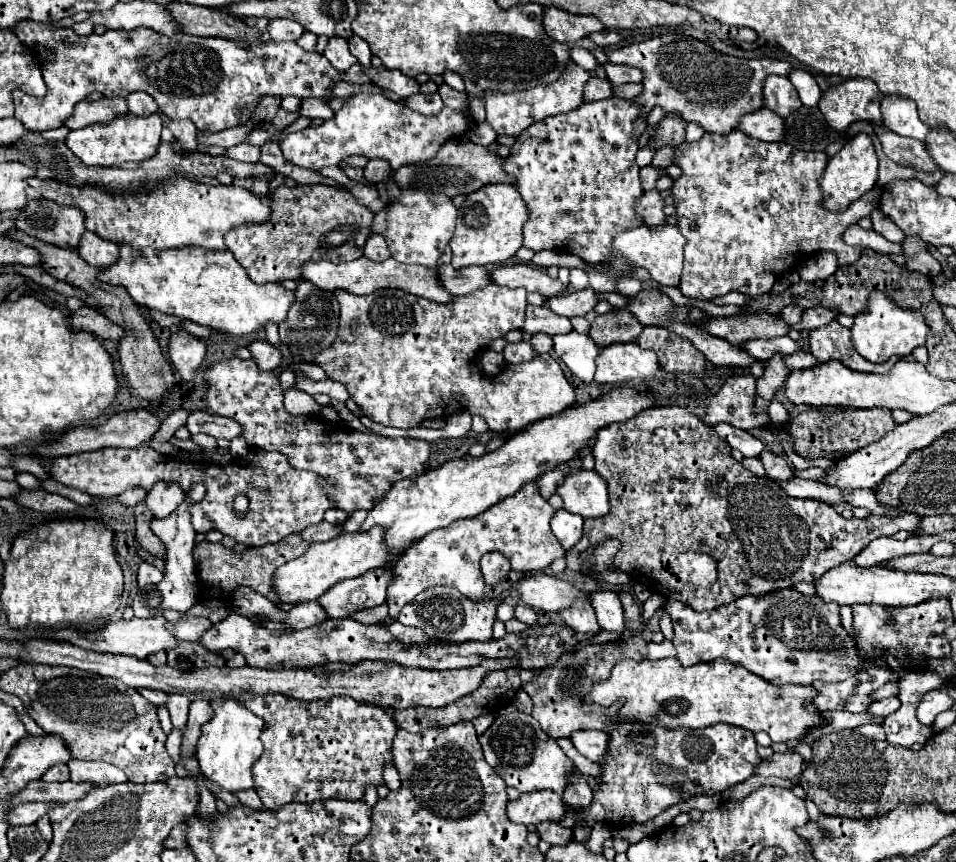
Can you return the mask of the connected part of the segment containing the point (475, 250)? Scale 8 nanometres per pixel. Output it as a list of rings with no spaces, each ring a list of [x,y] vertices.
[[[484,185],[482,189],[466,195],[464,203],[458,207],[456,231],[450,239],[452,265],[460,269],[470,265],[500,265],[512,259],[522,247],[522,229],[528,215],[530,211],[526,209],[526,201],[514,185]]]

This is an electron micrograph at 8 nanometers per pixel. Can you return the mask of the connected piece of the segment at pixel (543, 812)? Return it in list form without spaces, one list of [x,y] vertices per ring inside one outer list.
[[[542,791],[542,793],[522,793],[520,799],[508,803],[508,817],[514,823],[538,825],[542,821],[562,821],[566,815],[566,805],[562,795]]]

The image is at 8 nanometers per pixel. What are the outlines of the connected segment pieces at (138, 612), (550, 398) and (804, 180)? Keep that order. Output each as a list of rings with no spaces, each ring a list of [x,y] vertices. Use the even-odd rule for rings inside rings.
[[[194,485],[194,489],[190,491],[190,501],[184,501],[166,519],[160,519],[160,521],[152,519],[150,521],[150,529],[164,541],[164,545],[168,549],[168,553],[166,553],[166,575],[164,575],[164,581],[138,589],[138,593],[132,601],[132,609],[134,609],[136,617],[158,617],[166,609],[188,611],[192,605],[198,603],[198,577],[196,577],[196,567],[194,567],[194,557],[192,557],[196,531],[190,523],[188,505],[192,501],[200,501],[204,497],[204,493],[206,493],[204,485]]]
[[[486,285],[486,289],[478,289],[478,293],[468,293],[468,295],[462,295],[458,297],[458,301],[450,301],[450,305],[438,305],[438,303],[432,303],[432,301],[426,301],[424,297],[418,297],[418,295],[410,295],[410,293],[402,293],[400,289],[380,289],[380,291],[374,291],[370,295],[352,295],[352,293],[346,293],[346,291],[336,291],[334,293],[336,299],[340,301],[340,331],[338,331],[338,339],[334,341],[334,345],[330,349],[324,349],[322,353],[318,353],[318,357],[314,359],[320,367],[324,367],[324,371],[328,373],[330,379],[334,381],[340,381],[346,385],[350,397],[356,401],[356,405],[362,409],[362,413],[366,417],[370,417],[372,421],[376,423],[382,423],[386,427],[416,427],[420,421],[426,419],[433,419],[440,417],[447,417],[455,413],[455,411],[461,411],[461,407],[468,409],[472,415],[480,415],[486,419],[488,423],[488,429],[490,431],[496,431],[496,433],[502,433],[502,431],[518,431],[518,429],[524,429],[526,425],[538,421],[538,419],[544,419],[544,417],[552,417],[552,415],[558,415],[560,411],[568,409],[572,403],[574,403],[574,389],[572,385],[568,383],[568,379],[564,377],[562,373],[562,367],[558,365],[556,359],[552,359],[548,353],[546,355],[538,355],[536,359],[528,361],[528,363],[520,363],[520,365],[506,365],[498,377],[484,377],[476,371],[476,353],[486,349],[492,341],[504,337],[508,331],[512,329],[520,329],[522,327],[522,321],[524,321],[524,309],[526,309],[526,289],[498,289],[498,285]]]
[[[732,131],[728,135],[716,135],[716,133],[706,133],[698,143],[682,143],[678,145],[676,149],[676,159],[674,159],[676,165],[682,167],[682,177],[674,181],[672,185],[672,195],[674,195],[674,205],[676,205],[676,215],[678,215],[678,227],[682,231],[682,235],[686,237],[686,247],[684,247],[684,269],[682,269],[682,279],[680,279],[680,285],[678,289],[682,291],[682,295],[690,297],[690,299],[704,299],[704,301],[710,301],[710,299],[716,299],[716,297],[722,297],[730,291],[740,291],[740,293],[748,293],[748,295],[766,295],[772,291],[772,285],[776,283],[776,279],[780,275],[786,275],[788,271],[792,269],[798,269],[802,265],[802,259],[812,255],[812,253],[820,253],[820,251],[832,251],[836,257],[838,257],[838,265],[850,265],[854,261],[858,261],[858,257],[862,255],[862,247],[850,247],[842,241],[842,233],[846,231],[848,225],[856,223],[858,219],[862,217],[868,217],[872,213],[872,209],[876,207],[874,201],[878,201],[878,195],[880,191],[878,189],[872,189],[868,191],[864,197],[860,197],[858,201],[854,201],[846,211],[828,211],[824,205],[822,205],[822,191],[820,191],[820,183],[818,179],[824,175],[824,169],[826,169],[826,163],[828,163],[828,157],[822,153],[822,151],[800,151],[800,149],[794,149],[790,147],[788,143],[784,141],[776,141],[776,143],[766,143],[766,141],[758,141],[758,139],[752,139],[748,135],[744,135],[742,131]]]

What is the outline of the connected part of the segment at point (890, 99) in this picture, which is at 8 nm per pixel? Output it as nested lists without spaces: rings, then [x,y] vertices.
[[[898,95],[882,97],[882,119],[884,119],[886,129],[902,137],[926,141],[930,133],[930,127],[920,121],[914,101],[906,97],[898,97]]]

